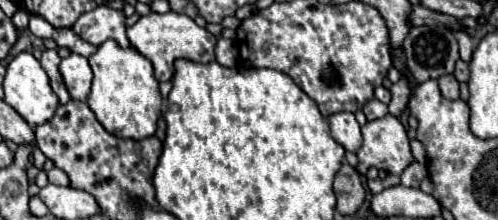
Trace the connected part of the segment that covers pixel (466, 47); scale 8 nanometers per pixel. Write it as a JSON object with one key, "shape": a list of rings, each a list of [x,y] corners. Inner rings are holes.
{"shape":[[[455,31],[455,35],[461,41],[461,57],[465,61],[469,61],[471,59],[471,53],[473,53],[473,39],[465,31]]]}

